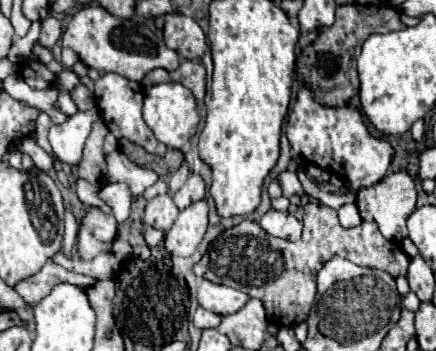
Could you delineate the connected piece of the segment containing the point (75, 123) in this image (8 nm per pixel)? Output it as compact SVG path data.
M80 111L74 117L68 117L64 123L50 129L52 151L68 165L78 165L82 159L82 147L92 127L92 113Z

